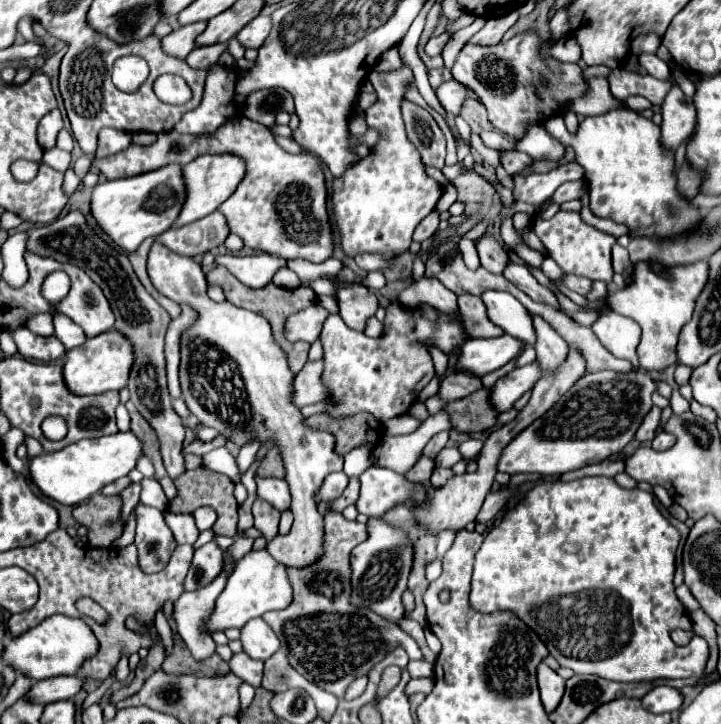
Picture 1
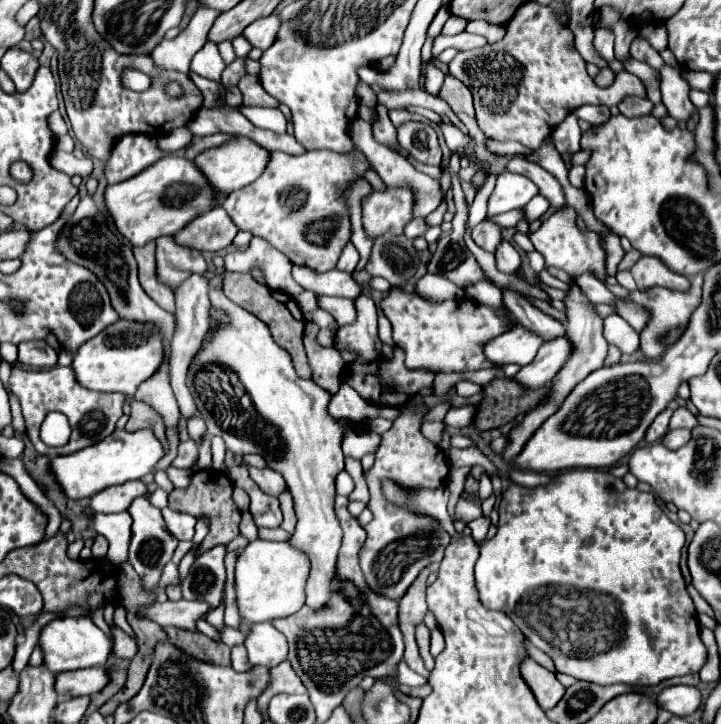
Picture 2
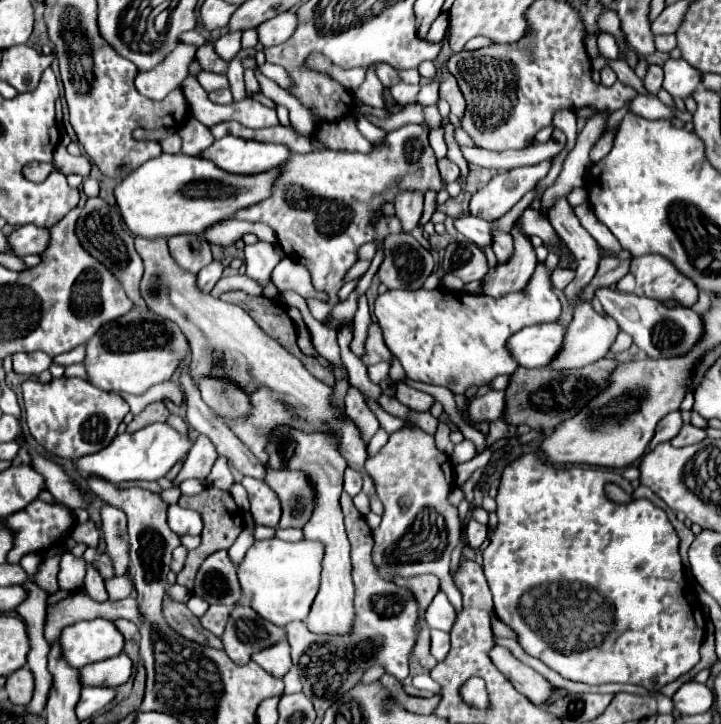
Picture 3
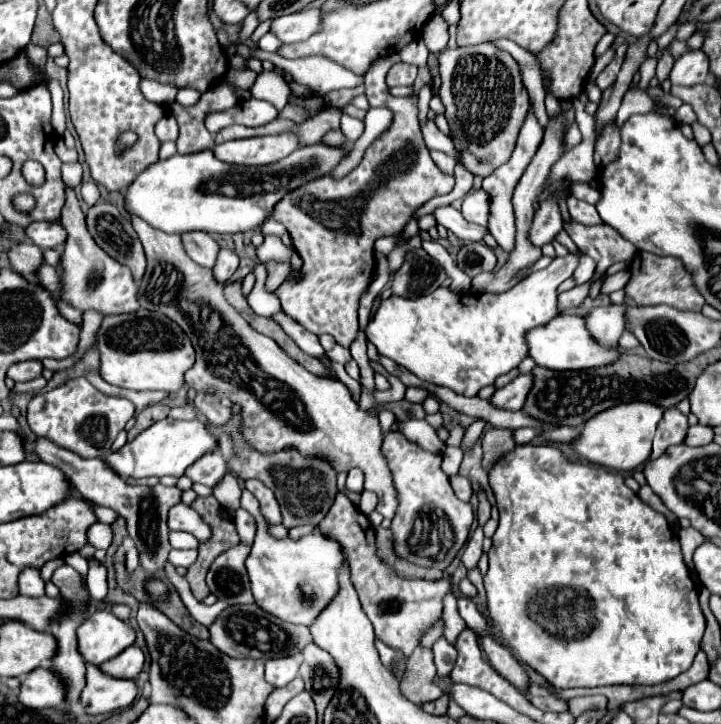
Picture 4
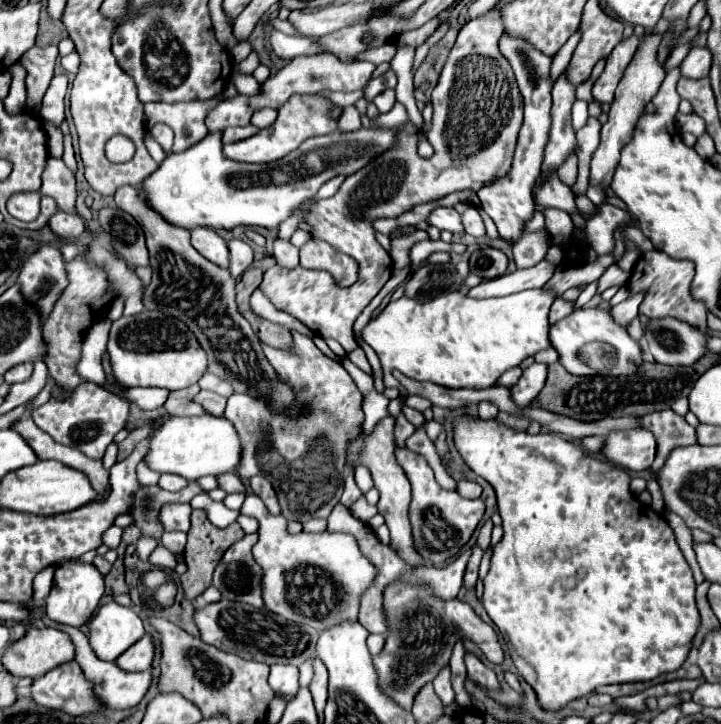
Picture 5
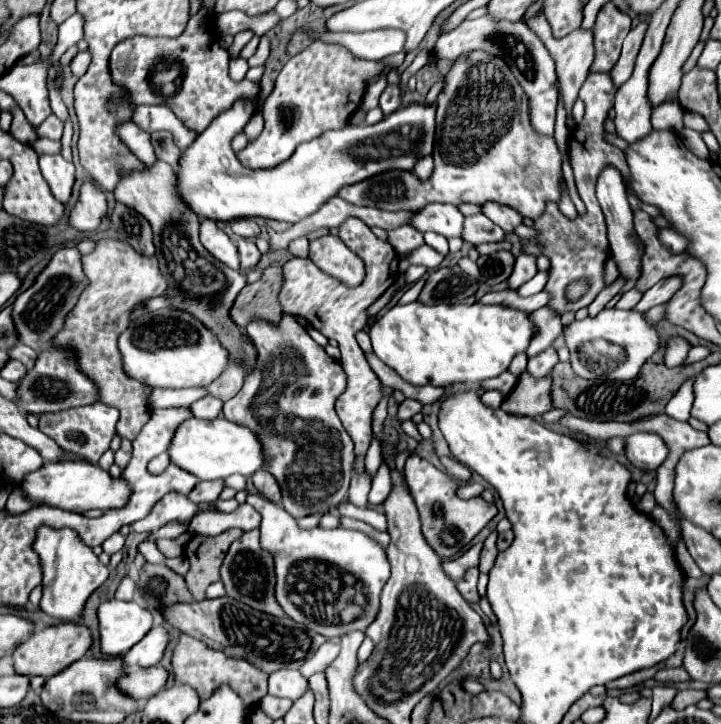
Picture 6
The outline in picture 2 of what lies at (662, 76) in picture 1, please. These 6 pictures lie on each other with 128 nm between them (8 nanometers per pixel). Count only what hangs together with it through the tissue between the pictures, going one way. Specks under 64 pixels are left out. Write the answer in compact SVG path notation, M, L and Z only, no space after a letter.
M636 38L636 40L632 42L630 54L632 54L632 58L636 58L636 60L640 60L640 62L646 62L646 64L652 66L654 70L660 70L660 68L664 66L664 60L660 58L660 54L658 54L646 40Z

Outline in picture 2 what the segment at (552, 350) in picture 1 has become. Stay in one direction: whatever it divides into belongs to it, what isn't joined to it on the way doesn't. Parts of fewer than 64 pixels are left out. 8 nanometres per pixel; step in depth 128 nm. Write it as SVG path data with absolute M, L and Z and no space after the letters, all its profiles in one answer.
M502 290L502 294L504 294L504 304L508 306L508 310L512 310L522 328L528 328L530 332L538 334L544 342L564 336L564 324L560 324L558 320L546 316L536 306L532 306L524 294L516 290Z

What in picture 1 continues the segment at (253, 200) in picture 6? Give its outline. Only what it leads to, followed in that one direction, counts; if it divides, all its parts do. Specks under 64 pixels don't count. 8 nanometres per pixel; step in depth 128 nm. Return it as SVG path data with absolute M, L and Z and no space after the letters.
M168 164L148 174L96 184L90 202L94 220L120 248L124 248L126 252L134 252L146 238L154 238L160 232L166 232L176 220L184 204L184 182L180 172L180 166Z

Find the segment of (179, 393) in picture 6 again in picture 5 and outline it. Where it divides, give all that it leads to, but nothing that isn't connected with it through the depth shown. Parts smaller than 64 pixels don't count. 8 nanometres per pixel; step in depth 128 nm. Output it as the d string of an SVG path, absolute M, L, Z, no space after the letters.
M124 388L122 392L132 404L140 406L142 410L162 408L168 398L168 390L162 388Z

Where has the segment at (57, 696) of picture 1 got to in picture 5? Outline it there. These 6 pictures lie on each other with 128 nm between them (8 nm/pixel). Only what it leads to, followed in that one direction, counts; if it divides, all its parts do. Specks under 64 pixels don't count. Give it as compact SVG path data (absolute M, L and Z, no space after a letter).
M146 634L132 648L128 648L128 652L118 656L116 666L124 672L142 672L150 668L152 658L154 658L154 644Z

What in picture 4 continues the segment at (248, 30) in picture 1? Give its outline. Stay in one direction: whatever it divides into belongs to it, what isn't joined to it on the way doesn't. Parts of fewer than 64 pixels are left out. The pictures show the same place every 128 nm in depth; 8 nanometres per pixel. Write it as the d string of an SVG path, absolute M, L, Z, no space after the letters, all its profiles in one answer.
M304 8L300 12L274 18L270 32L282 44L292 44L292 42L308 40L308 36L318 32L318 28L320 28L320 10L318 8Z

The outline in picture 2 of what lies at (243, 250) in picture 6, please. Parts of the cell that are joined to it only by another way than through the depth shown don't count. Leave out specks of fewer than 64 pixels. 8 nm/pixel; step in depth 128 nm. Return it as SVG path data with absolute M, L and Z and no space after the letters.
M192 274L182 286L176 288L174 294L176 294L176 330L172 338L172 350L170 350L170 386L174 390L182 416L188 418L196 414L196 404L192 400L192 394L186 388L186 370L188 370L188 364L192 362L192 356L196 356L196 348L200 348L200 342L204 340L204 334L208 332L208 324L210 324L208 278Z

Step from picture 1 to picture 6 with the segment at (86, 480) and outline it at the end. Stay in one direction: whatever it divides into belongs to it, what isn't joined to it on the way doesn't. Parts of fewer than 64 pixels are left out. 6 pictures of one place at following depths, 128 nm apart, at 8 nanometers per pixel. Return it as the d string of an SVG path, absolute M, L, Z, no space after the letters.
M188 418L178 428L168 448L170 462L178 468L194 474L198 480L224 480L232 474L252 476L262 466L262 448L256 436L240 424L234 424L226 418L202 420Z

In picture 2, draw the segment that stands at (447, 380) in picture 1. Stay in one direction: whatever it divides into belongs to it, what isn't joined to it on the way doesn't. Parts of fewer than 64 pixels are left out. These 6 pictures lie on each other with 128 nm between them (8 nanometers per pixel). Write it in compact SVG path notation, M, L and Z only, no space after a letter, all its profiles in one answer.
M458 382L454 390L456 390L458 396L472 396L472 394L482 392L482 386L478 386L478 384L474 384L474 382Z

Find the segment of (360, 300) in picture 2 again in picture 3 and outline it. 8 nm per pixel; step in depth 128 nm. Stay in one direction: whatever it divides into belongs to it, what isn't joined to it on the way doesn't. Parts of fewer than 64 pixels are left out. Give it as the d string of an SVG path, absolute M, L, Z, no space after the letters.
M370 322L368 326L368 338L364 344L364 354L360 356L364 366L374 366L382 360L390 360L390 352L382 340L382 330L376 322Z

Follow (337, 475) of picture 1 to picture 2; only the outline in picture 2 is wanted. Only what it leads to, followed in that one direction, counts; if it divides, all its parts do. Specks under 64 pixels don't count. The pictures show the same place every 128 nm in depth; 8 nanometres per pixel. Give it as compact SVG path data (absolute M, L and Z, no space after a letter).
M340 472L336 476L336 494L348 496L350 492L352 492L352 478L348 476L348 472Z

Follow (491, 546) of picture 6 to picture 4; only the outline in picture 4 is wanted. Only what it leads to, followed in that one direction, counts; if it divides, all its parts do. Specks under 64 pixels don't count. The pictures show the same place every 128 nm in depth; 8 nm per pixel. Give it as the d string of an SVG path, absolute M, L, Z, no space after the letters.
M478 488L476 490L476 496L478 496L478 500L480 500L480 504L478 504L478 524L482 526L488 518L490 518L490 502L488 502L488 498L486 498L486 494L484 494L484 490L482 488Z

